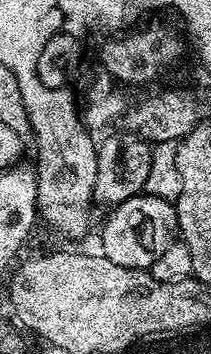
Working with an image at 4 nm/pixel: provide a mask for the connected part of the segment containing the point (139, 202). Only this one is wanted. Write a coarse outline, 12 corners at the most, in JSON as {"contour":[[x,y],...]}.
{"contour":[[140,193],[114,206],[101,253],[150,270],[176,240],[176,206]]}

